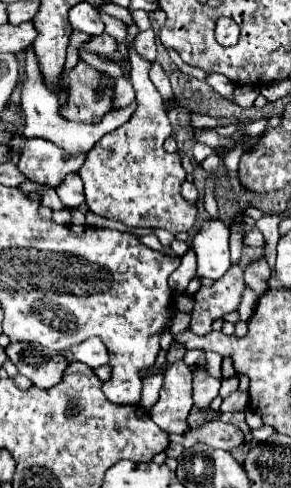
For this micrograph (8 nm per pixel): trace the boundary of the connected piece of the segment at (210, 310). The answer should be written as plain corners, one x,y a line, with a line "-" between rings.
243,245
241,257
237,263
233,263
221,279
217,279
211,287
201,287
195,293
195,305
191,313
191,331
197,335
207,335
211,333
211,323
215,319
221,319
225,313
231,313
239,307
241,295
245,289
243,283
243,271
263,259
265,253
261,247
249,247

